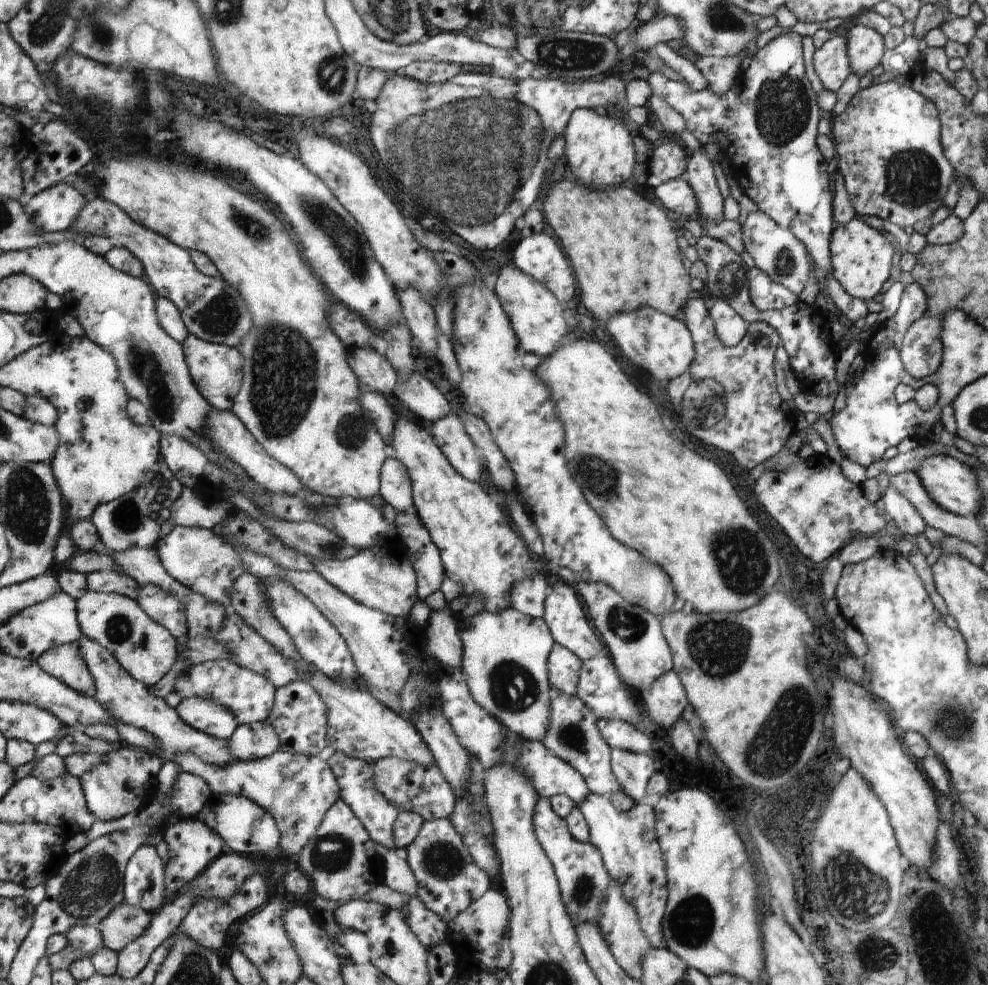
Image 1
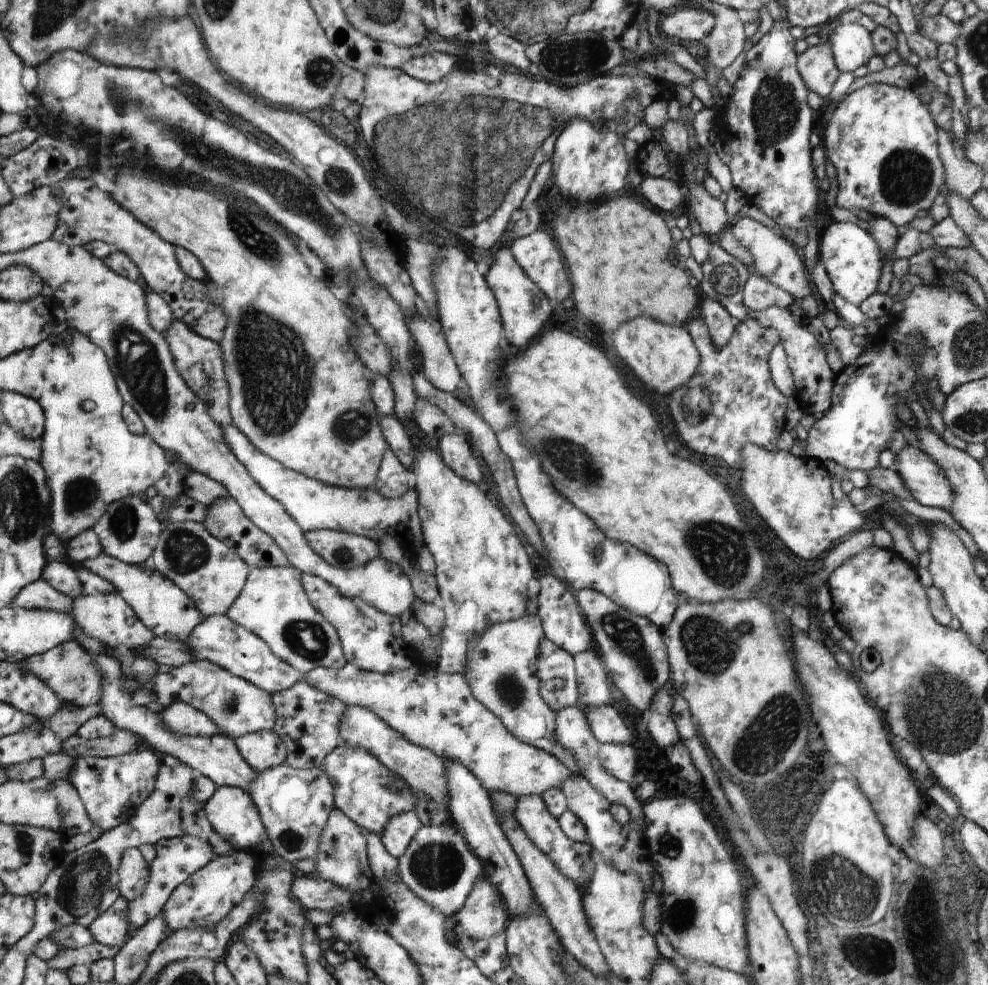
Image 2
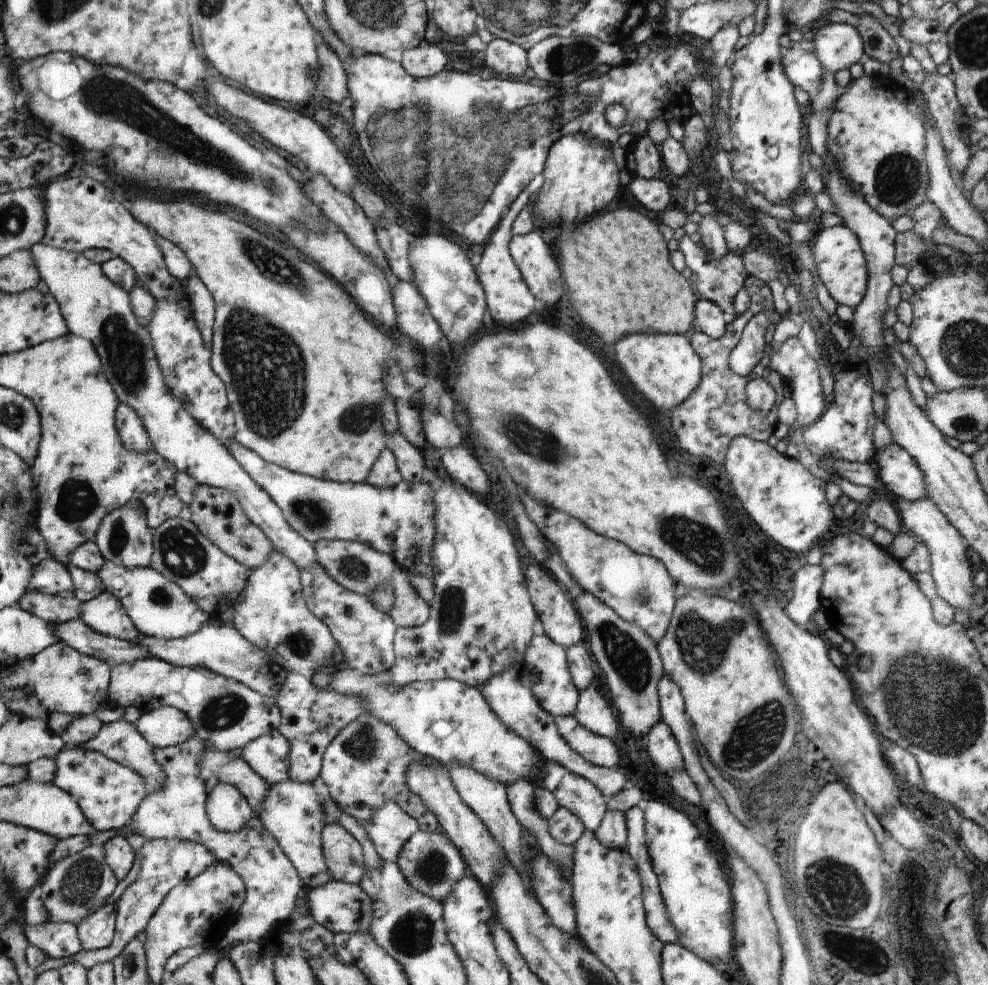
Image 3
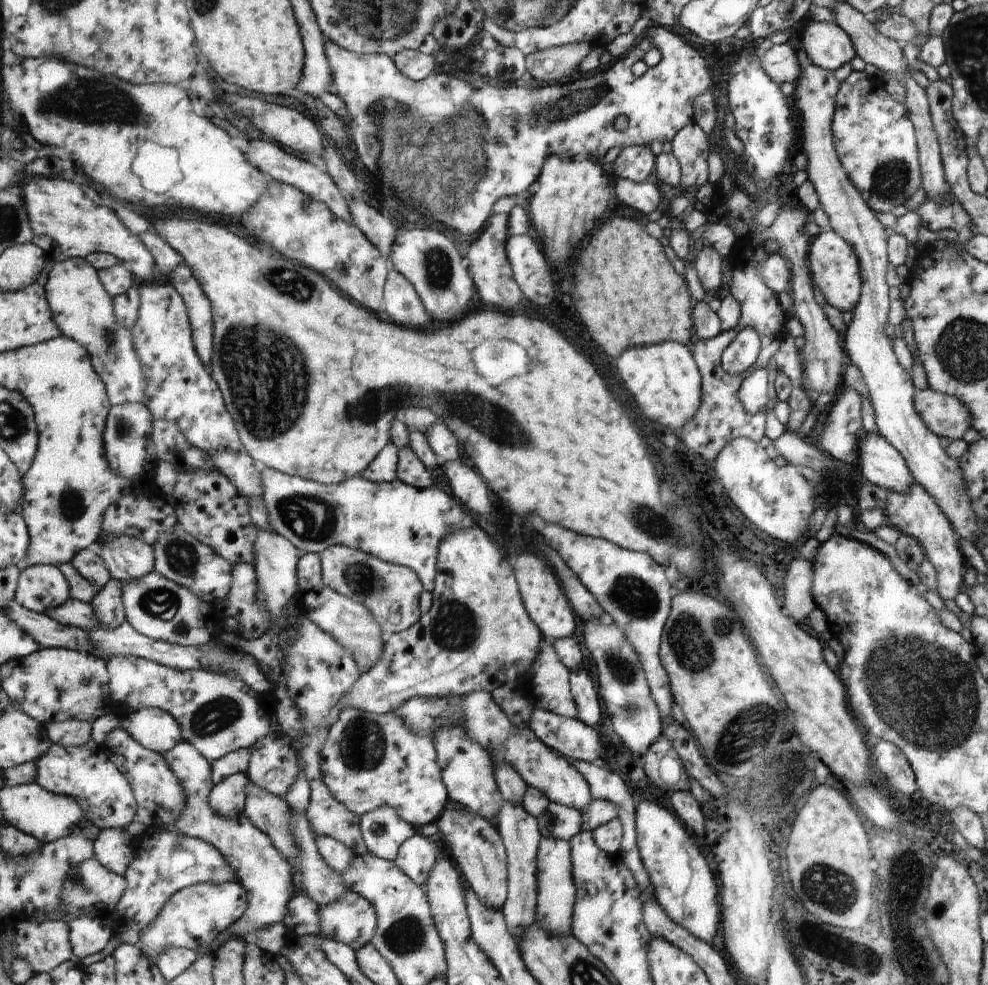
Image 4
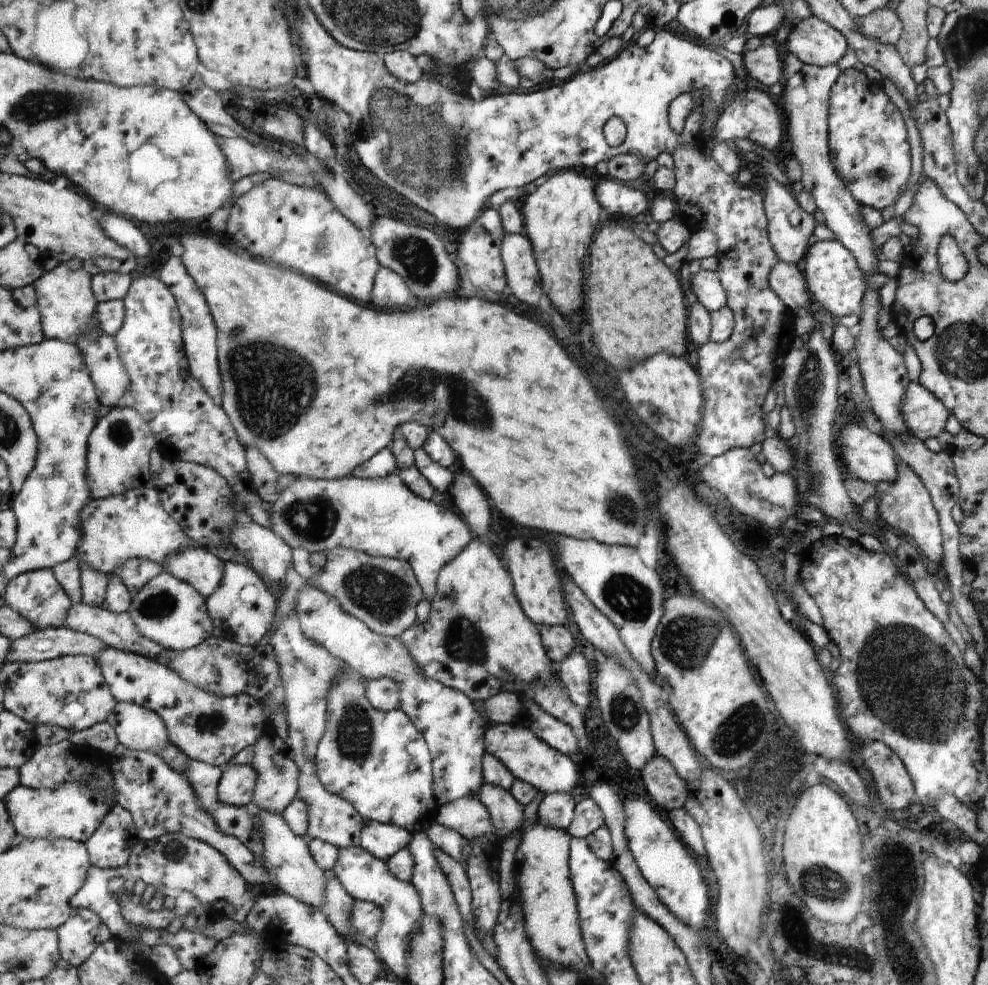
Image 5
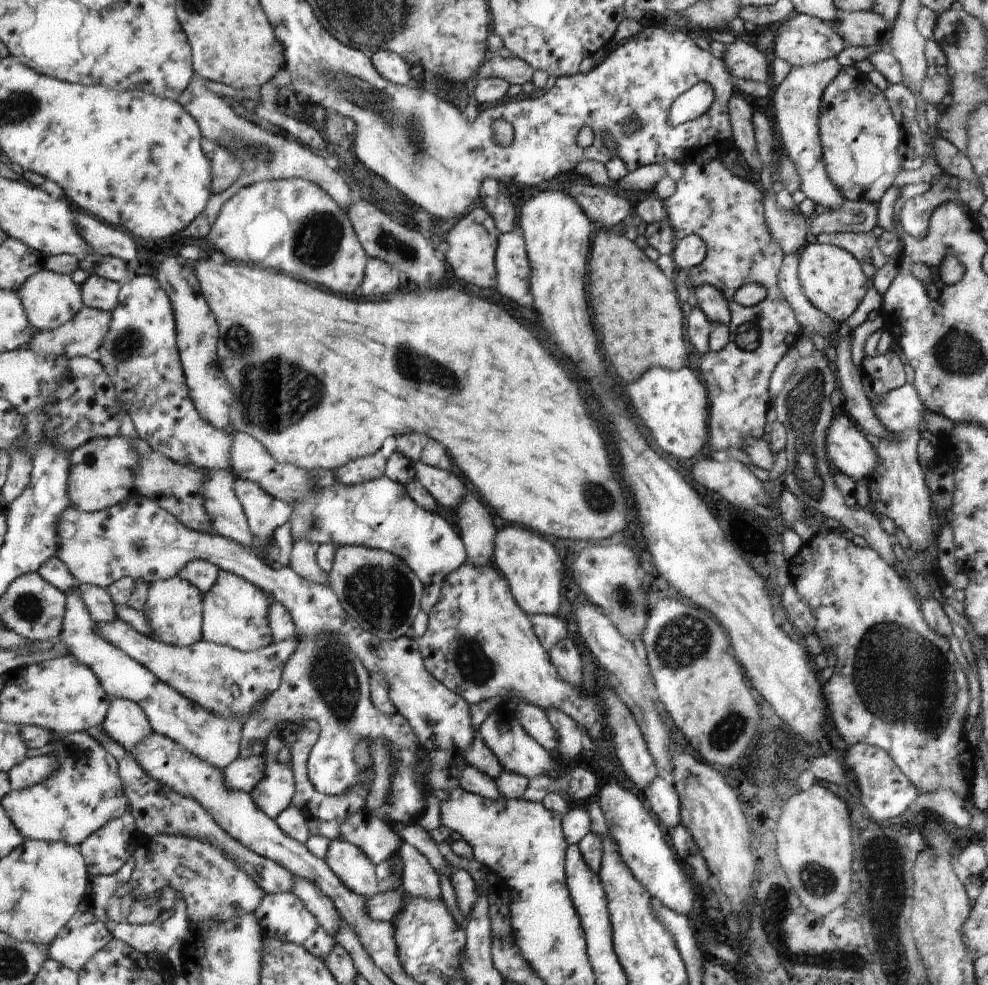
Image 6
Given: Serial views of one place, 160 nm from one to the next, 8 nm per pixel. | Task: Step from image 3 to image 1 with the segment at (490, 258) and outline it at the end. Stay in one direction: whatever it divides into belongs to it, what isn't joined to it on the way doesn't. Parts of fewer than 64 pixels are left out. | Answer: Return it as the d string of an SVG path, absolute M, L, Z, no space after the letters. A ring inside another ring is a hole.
M508 263L500 270L494 288L499 295L499 302L510 316L516 338L525 351L544 358L559 349L562 345L560 340L564 338L566 332L566 320L565 316L562 316L562 310L566 312L566 308L562 308L559 299L548 290L547 286L532 275L521 271L515 264Z

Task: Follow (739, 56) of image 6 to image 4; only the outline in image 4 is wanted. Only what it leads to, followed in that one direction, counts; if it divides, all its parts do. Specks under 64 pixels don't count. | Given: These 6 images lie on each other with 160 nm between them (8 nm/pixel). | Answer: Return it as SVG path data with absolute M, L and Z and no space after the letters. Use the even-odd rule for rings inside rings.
M790 44L773 45L766 52L760 52L759 59L764 72L776 84L781 85L784 82L796 84L801 69L797 51Z

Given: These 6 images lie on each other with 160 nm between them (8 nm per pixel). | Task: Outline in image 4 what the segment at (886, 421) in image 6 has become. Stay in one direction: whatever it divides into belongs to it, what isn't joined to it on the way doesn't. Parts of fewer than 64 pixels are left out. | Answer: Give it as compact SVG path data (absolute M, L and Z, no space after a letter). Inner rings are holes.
M927 387L923 390L915 389L913 403L916 412L920 415L924 424L936 436L948 436L948 438L953 438L954 440L963 438L966 429L971 426L969 410L958 397L942 394Z

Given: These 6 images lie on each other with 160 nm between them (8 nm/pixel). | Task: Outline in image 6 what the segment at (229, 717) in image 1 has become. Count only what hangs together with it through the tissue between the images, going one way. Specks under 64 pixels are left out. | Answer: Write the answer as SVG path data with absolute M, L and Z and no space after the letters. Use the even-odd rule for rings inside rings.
M119 698L111 699L102 726L104 732L126 751L153 731L144 711L135 702Z

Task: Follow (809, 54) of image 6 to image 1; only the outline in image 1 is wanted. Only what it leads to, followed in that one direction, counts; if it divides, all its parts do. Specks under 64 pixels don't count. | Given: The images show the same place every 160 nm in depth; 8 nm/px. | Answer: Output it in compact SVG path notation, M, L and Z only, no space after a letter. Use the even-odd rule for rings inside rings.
M849 23L849 30L844 38L849 67L854 74L862 77L881 62L886 50L883 33L867 26Z

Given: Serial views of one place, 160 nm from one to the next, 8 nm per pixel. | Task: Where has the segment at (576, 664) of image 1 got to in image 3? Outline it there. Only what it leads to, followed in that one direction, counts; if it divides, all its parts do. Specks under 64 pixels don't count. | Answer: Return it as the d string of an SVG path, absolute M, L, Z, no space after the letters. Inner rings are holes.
M546 634L535 636L526 652L523 667L531 679L532 690L544 710L553 717L572 717L577 707L579 690L573 683L568 663L565 648L548 638Z

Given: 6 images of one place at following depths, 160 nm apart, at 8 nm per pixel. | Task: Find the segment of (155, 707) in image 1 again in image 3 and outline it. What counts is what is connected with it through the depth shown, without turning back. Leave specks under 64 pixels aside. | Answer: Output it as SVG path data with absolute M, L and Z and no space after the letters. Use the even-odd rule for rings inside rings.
M205 748L200 766L206 776L214 776L216 780L224 784L232 784L244 798L248 800L252 810L260 810L262 802L266 800L269 785L263 780L236 752L218 752Z

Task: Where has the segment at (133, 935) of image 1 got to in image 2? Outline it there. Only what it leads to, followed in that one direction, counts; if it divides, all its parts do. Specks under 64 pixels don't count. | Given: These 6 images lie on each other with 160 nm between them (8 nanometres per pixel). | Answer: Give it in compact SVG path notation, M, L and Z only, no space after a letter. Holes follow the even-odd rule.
M120 895L115 904L95 918L88 927L96 942L105 947L122 946L130 934L128 901Z

